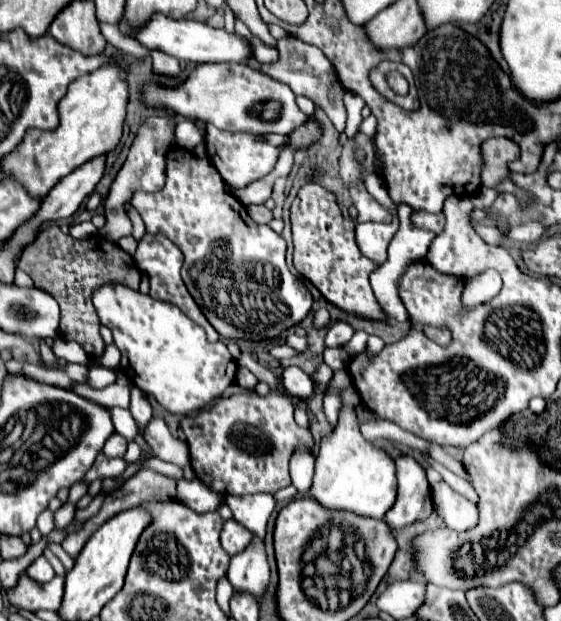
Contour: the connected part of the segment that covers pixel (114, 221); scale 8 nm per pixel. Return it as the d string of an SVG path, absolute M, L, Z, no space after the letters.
M165 115L152 116L139 128L136 139L130 147L128 159L122 165L122 169L118 171L118 175L110 187L110 193L104 199L104 217L108 219L106 225L100 229L100 235L104 239L116 243L120 237L126 237L132 233L132 223L128 219L124 205L130 203L130 199L136 191L152 193L152 191L160 191L164 187L164 183L166 183L166 157L168 157L168 151L176 145L174 127L176 127L176 123L172 121L172 117Z

